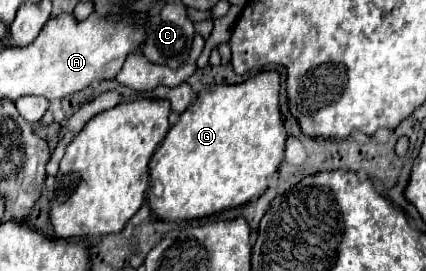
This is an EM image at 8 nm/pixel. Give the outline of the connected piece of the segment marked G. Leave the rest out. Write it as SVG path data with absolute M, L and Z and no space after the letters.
M259 72L251 78L247 78L241 84L211 84L207 88L203 88L197 96L197 100L179 116L177 124L171 126L171 130L167 132L167 136L163 138L163 142L159 144L159 148L155 150L151 162L149 162L149 190L147 190L147 204L153 212L153 218L157 220L169 220L169 222L179 222L179 220L197 220L203 216L213 216L219 214L223 210L229 208L237 208L243 206L245 202L261 196L267 190L267 180L277 172L281 160L283 160L283 148L285 148L285 140L287 140L287 132L283 128L283 118L279 112L279 86L281 86L281 78L277 72Z

